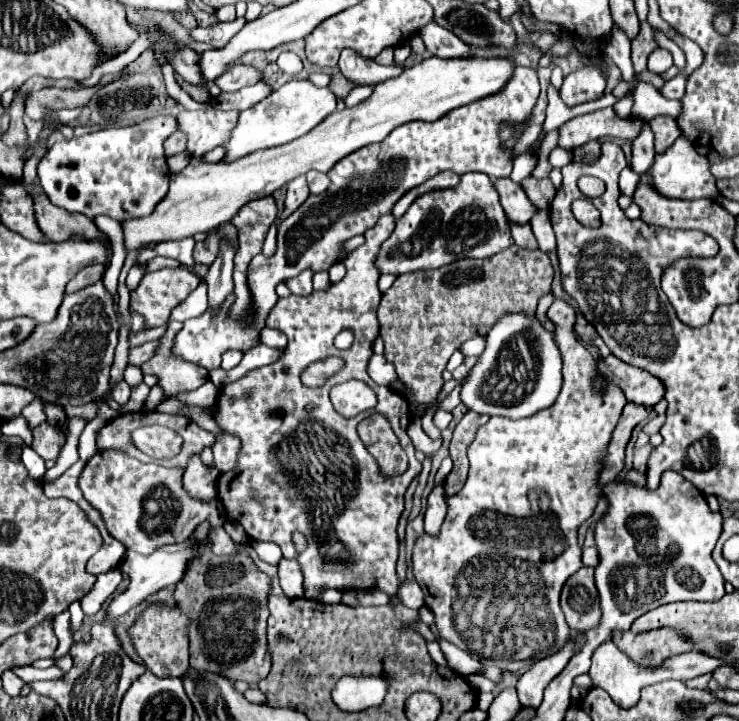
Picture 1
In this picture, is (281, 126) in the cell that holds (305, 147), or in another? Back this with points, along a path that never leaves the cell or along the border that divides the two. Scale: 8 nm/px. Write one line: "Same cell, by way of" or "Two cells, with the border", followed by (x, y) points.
Two cells, with the border (223, 160), (233, 162), (261, 149), (280, 147), (288, 142), (300, 139), (338, 110)

